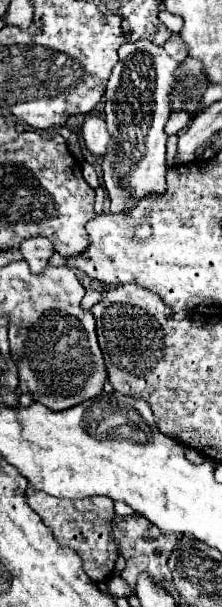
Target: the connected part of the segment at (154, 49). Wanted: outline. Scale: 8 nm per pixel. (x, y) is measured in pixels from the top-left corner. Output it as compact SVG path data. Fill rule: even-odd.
M139 39L127 41L119 49L119 63L113 67L113 73L105 91L105 121L111 133L111 145L107 155L103 157L103 185L109 193L111 211L127 211L133 205L131 197L143 197L147 193L163 193L165 191L165 171L167 171L167 133L165 123L171 115L171 89L177 81L177 63L165 53L163 47L153 41Z

